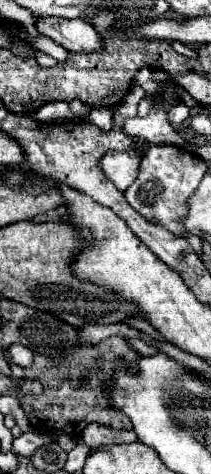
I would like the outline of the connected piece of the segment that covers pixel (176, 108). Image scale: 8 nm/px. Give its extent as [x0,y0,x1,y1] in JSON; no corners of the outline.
[168,100,190,126]

